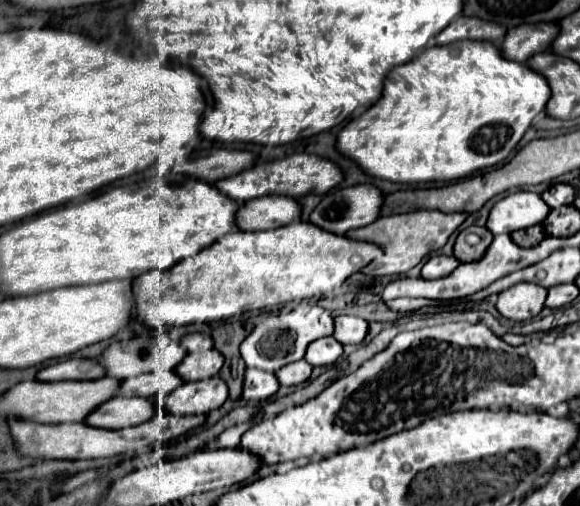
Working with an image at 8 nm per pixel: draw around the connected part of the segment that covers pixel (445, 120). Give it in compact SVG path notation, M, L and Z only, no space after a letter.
M461 40L447 46L433 46L385 76L381 100L345 124L337 134L337 152L353 160L371 178L395 184L451 182L503 162L531 126L531 120L545 110L547 100L547 80L527 64L505 60L501 50L491 42Z

